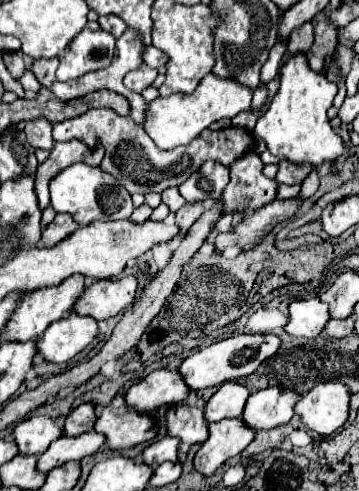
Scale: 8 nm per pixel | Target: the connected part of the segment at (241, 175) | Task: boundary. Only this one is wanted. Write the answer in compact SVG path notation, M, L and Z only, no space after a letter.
M257 152L237 160L231 166L231 182L221 194L223 214L227 212L255 212L277 198L277 180L263 174L263 162Z

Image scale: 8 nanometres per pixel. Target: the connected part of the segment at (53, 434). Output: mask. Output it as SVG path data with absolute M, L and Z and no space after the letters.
M31 416L13 428L13 438L23 456L43 454L47 446L61 436L61 424L47 416Z

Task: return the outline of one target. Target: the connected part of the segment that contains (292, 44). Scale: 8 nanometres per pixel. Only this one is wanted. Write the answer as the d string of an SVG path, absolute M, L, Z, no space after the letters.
M311 22L304 23L301 27L295 29L287 42L287 51L290 53L307 52L313 45L315 32Z

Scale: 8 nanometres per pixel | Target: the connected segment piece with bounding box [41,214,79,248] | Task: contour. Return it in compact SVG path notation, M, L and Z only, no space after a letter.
M57 214L55 220L43 230L41 242L43 242L43 246L51 248L51 246L55 246L57 242L61 242L63 238L67 238L69 234L73 234L77 228L79 228L79 224L75 224L75 220L73 220L71 216L67 216L67 214Z

